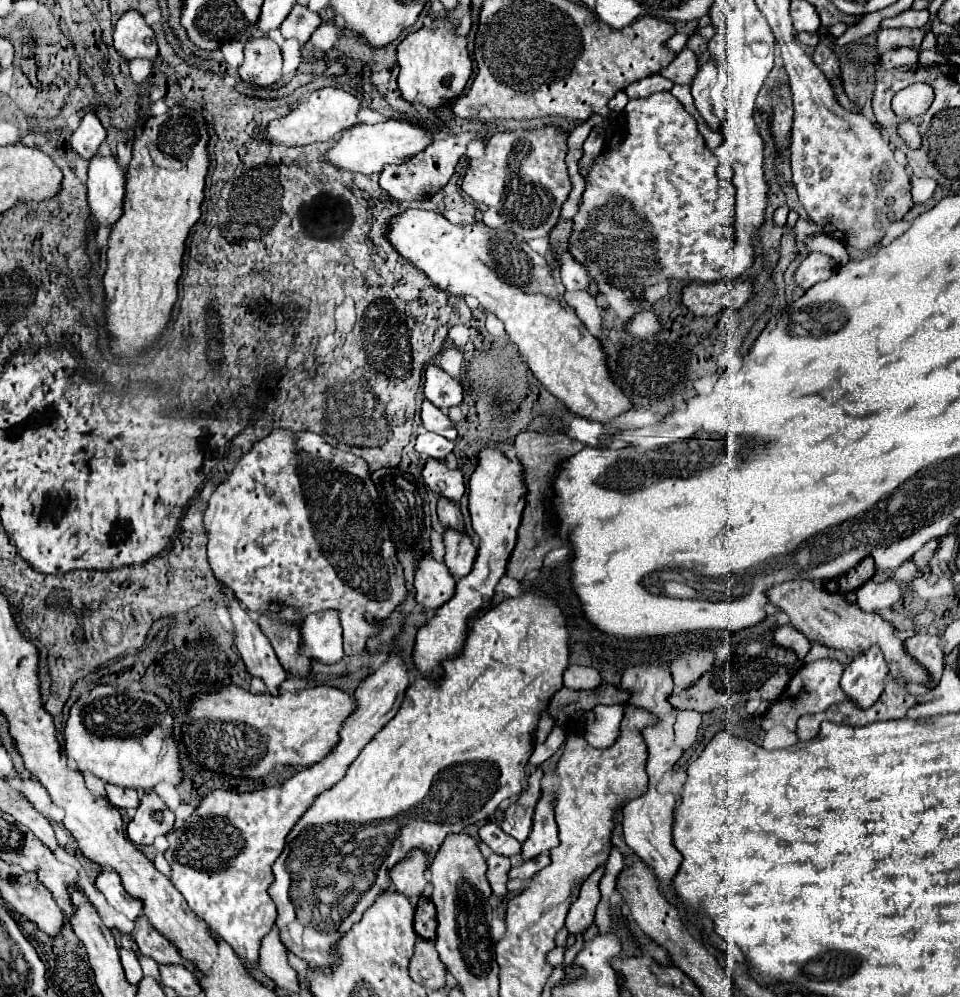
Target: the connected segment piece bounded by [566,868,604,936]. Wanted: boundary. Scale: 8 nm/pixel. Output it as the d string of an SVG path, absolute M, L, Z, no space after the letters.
M600 868L598 872L594 872L580 890L578 900L572 904L568 918L566 918L566 928L570 934L580 934L584 932L592 922L594 922L594 910L600 902L600 890L598 890L598 882L604 874L604 868Z

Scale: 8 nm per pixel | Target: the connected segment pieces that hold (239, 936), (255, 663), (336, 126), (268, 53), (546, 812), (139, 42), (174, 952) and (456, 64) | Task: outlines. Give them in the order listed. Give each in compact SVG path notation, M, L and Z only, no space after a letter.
M394 648L390 658L356 688L354 696L358 708L344 722L340 744L324 760L296 772L276 788L264 788L250 794L214 790L200 802L196 814L168 836L170 848L164 856L172 868L172 884L186 898L188 906L208 922L208 926L222 936L244 962L258 960L260 942L276 922L276 908L268 888L274 878L272 864L280 856L288 832L320 792L344 778L360 750L392 720L408 684L408 668L402 650Z
M224 588L226 596L230 600L230 618L234 622L236 628L236 636L234 642L238 646L238 652L246 664L246 670L264 680L268 694L278 694L280 692L280 684L286 680L286 672L280 666L268 638L262 634L262 630L258 628L258 624L248 618L248 614L242 610L242 606L234 600L232 590Z
M322 88L312 92L304 102L300 102L286 118L270 122L266 130L266 140L284 144L284 146L304 146L312 142L326 142L332 138L338 138L344 130L360 124L358 112L362 108L362 102L340 88Z
M254 38L244 46L244 62L238 68L240 78L246 84L270 86L282 76L282 54L276 42L270 38Z
M542 796L536 812L534 812L534 826L528 840L522 844L522 860L532 860L538 854L550 852L560 844L558 828L554 820L554 802L548 796Z
M128 10L120 16L120 20L116 22L114 46L126 60L154 60L158 54L154 30L144 22L144 16L138 10Z
M140 916L136 920L136 928L132 936L140 946L140 952L154 958L158 964L180 964L196 970L196 966L190 960L182 958L178 948L174 948L174 944L166 936L160 936L160 932L154 930L154 926L150 926L146 916Z
M434 18L430 28L420 28L408 34L398 44L398 86L408 102L422 102L436 108L454 96L460 96L472 76L472 62L468 54L468 38L456 34L456 26L446 18Z

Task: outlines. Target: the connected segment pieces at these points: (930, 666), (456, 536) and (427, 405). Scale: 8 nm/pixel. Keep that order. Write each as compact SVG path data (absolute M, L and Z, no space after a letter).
M916 634L914 638L908 638L904 642L904 648L910 658L916 660L930 676L926 688L934 688L942 676L942 652L938 648L938 640L940 638L936 634Z
M446 530L444 544L446 544L444 564L448 566L452 578L460 580L472 570L472 564L476 560L476 546L472 544L470 536L460 534L456 530Z
M428 400L422 402L422 424L424 424L426 430L430 430L434 434L440 434L448 440L456 440L456 436L458 436L452 420Z

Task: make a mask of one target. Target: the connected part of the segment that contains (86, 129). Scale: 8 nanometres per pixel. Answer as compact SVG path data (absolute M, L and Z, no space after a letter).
M88 112L82 118L80 128L70 136L70 146L74 152L90 160L98 152L98 146L102 144L104 138L106 138L106 130L100 124L98 116L94 112Z

